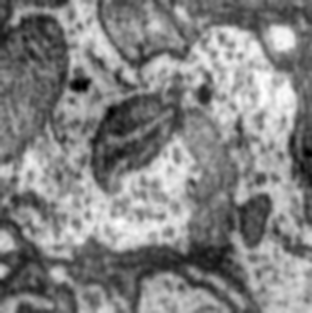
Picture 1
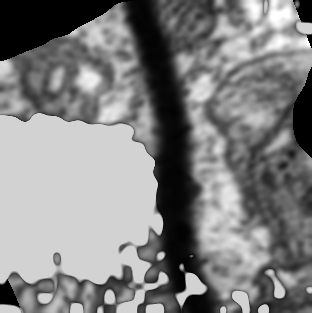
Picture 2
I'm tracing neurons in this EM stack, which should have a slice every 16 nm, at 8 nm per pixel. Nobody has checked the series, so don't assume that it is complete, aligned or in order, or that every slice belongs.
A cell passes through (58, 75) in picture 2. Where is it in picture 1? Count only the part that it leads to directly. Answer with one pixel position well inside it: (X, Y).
(0, 272)

